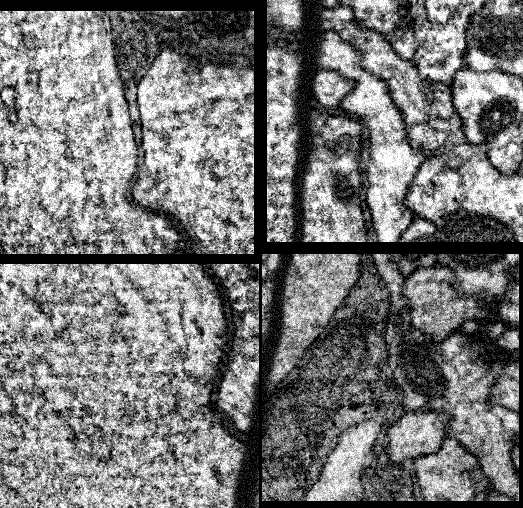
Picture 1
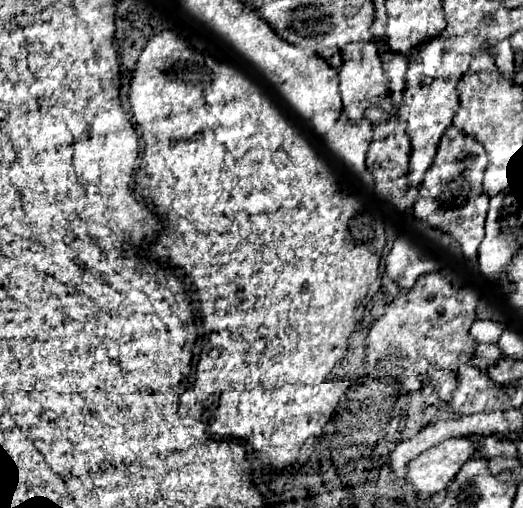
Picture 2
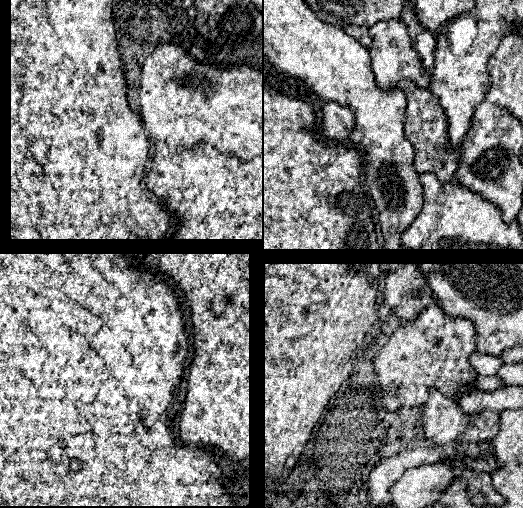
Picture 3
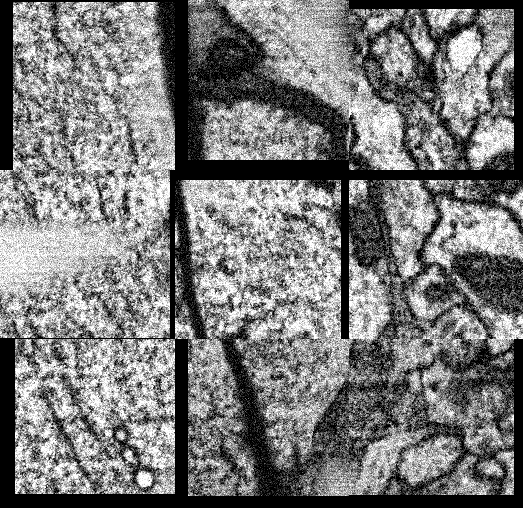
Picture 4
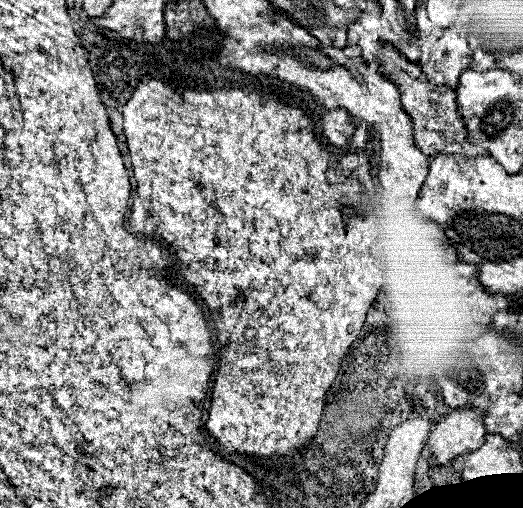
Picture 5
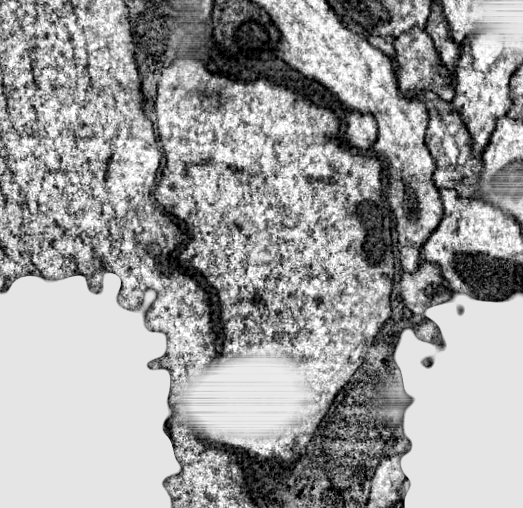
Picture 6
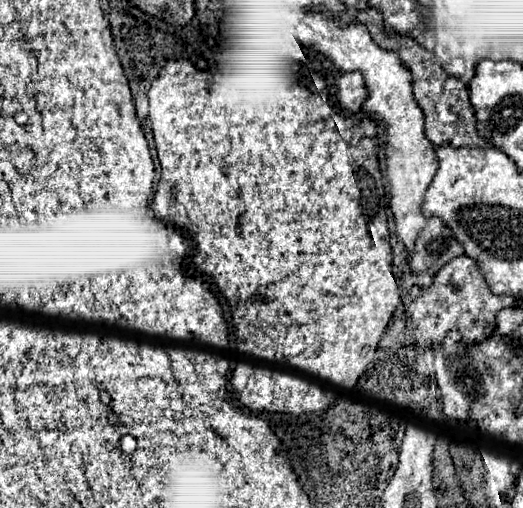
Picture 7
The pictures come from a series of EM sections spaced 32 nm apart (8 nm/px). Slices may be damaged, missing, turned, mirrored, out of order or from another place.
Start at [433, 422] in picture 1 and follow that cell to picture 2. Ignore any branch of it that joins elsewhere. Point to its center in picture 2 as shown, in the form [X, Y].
[431, 472]

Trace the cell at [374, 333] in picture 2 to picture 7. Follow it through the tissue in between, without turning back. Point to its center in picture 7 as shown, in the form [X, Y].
[460, 298]

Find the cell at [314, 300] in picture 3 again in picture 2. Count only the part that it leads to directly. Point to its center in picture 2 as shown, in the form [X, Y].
[272, 215]

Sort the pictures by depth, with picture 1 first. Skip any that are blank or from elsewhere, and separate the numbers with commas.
1, 5, 7, 4, 6, 3, 2

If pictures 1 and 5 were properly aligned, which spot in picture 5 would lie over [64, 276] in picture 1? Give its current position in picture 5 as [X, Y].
[66, 311]

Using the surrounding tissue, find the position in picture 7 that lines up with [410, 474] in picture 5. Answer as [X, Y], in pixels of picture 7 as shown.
[431, 451]

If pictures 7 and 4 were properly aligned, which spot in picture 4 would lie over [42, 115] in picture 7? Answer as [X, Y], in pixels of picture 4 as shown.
[85, 128]

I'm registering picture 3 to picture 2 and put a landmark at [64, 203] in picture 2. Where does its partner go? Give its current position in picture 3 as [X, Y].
[79, 196]

